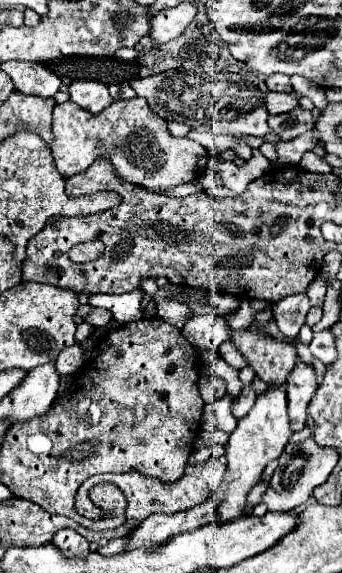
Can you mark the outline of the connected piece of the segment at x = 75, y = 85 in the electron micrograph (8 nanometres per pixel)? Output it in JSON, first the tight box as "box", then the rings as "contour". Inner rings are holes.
{"box":[68,80,114,114],"contour":[[[74,80],[68,88],[68,94],[72,102],[76,102],[78,106],[92,114],[102,112],[110,102],[114,102],[106,84],[94,80]]]}

